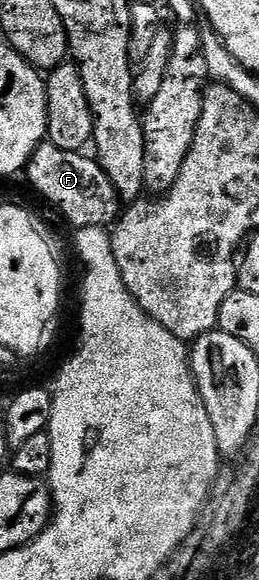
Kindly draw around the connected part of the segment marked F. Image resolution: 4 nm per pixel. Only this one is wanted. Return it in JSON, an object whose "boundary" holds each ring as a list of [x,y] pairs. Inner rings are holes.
{"boundary":[[[44,142],[32,154],[30,163],[24,169],[24,176],[30,179],[30,184],[47,200],[50,204],[55,204],[68,219],[74,223],[75,229],[80,228],[106,228],[113,225],[119,219],[120,213],[123,211],[124,204],[118,195],[116,186],[112,186],[112,182],[108,178],[108,174],[104,174],[104,170],[99,166],[97,159],[93,155],[83,154],[82,152],[69,152],[68,150],[60,150],[60,146]]]}

